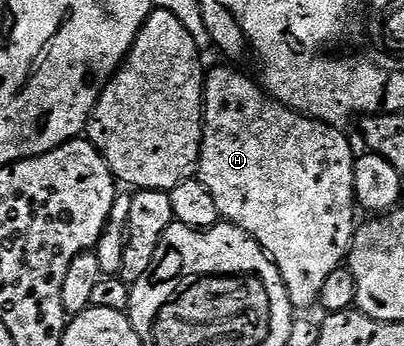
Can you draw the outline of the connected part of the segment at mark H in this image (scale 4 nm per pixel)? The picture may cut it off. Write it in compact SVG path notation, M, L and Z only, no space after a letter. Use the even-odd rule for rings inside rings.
M226 67L230 68L214 68L211 70L211 72L209 69L209 71L207 71L204 76L204 103L202 106L202 149L200 150L200 158L198 159L198 171L196 173L196 178L204 186L208 186L208 194L212 194L212 199L216 202L216 210L220 210L222 220L225 221L225 223L234 224L240 230L247 232L250 237L262 247L267 256L269 256L270 259L273 260L274 265L276 265L280 270L282 281L284 282L284 286L288 290L288 298L290 299L291 304L294 305L295 309L302 310L302 308L310 308L314 303L317 302L318 299L321 298L322 291L325 290L326 283L328 283L330 280L330 275L332 275L333 272L341 266L341 264L343 267L344 261L350 255L350 244L354 240L354 233L356 231L356 219L354 220L354 212L356 213L356 201L354 198L354 161L356 159L356 151L354 152L353 146L350 145L349 138L346 137L344 133L342 133L345 131L343 131L341 127L332 124L323 124L311 117L303 116L301 112L295 112L293 108L288 108L285 104L278 103L278 101L275 100L273 96L263 91L257 79L249 80L249 78L246 77L244 73L237 72L237 70L234 69L237 67Z

